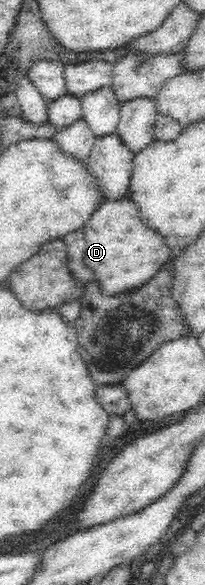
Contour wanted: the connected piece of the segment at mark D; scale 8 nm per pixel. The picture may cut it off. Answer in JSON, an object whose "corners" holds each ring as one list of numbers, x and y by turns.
{"corners":[[128,198,102,202,81,229,62,238,67,256,65,269,76,289,84,291,94,281,104,297,117,297,141,289,165,267,173,252,156,231,143,225,138,207]]}

